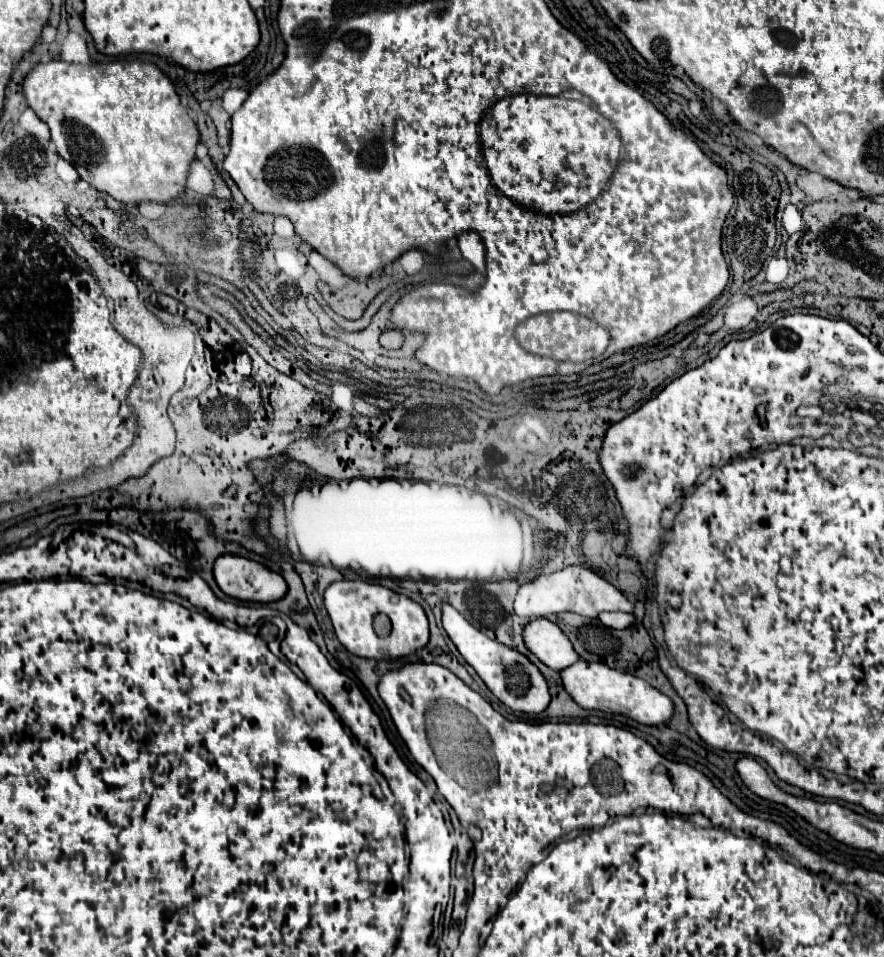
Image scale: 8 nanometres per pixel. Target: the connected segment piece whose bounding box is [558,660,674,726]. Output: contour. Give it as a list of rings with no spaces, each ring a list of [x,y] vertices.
[[[578,660],[576,664],[564,668],[558,672],[562,678],[564,690],[572,696],[572,700],[582,706],[582,708],[592,708],[592,710],[602,710],[602,712],[612,712],[612,714],[624,714],[636,722],[658,726],[670,720],[674,706],[668,696],[652,688],[648,682],[628,674],[628,672],[618,672],[608,668],[606,664],[596,664],[596,662],[584,662]]]

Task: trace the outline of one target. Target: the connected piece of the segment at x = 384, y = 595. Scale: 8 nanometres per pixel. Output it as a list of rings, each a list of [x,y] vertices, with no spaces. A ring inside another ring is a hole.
[[[360,580],[332,582],[324,592],[324,604],[330,614],[336,638],[354,656],[374,658],[374,660],[396,660],[428,644],[428,618],[422,606],[384,586]],[[380,612],[384,612],[392,622],[392,632],[388,638],[378,638],[372,630],[372,618]]]

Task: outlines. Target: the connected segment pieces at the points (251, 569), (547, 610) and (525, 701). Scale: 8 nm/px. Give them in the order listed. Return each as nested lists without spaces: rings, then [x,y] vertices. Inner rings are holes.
[[[224,554],[216,560],[214,578],[226,596],[242,602],[268,604],[280,600],[288,592],[280,574],[234,554]]]
[[[582,564],[566,566],[554,574],[542,574],[518,588],[514,610],[524,620],[544,618],[558,612],[574,612],[589,618],[597,618],[604,611],[622,611],[632,613],[632,604],[610,582],[598,580],[598,574],[588,570]]]
[[[446,602],[442,604],[442,626],[450,636],[450,640],[456,644],[462,658],[476,670],[476,674],[484,680],[488,690],[500,702],[504,702],[512,710],[526,712],[526,714],[540,714],[542,710],[546,710],[546,706],[550,704],[548,684],[540,674],[540,670],[526,656],[522,656],[514,648],[490,640],[486,634],[482,634],[470,622],[466,622],[466,618]]]

